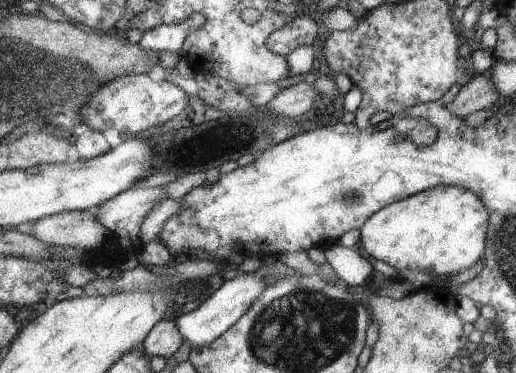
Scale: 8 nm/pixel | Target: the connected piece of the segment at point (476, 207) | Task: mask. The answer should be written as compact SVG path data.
M437 186L378 210L365 222L365 226L360 228L360 241L369 255L396 270L418 270L436 278L451 278L457 272L467 270L485 258L491 217L491 211L483 204L481 196L477 196L475 190L469 190L465 186Z

